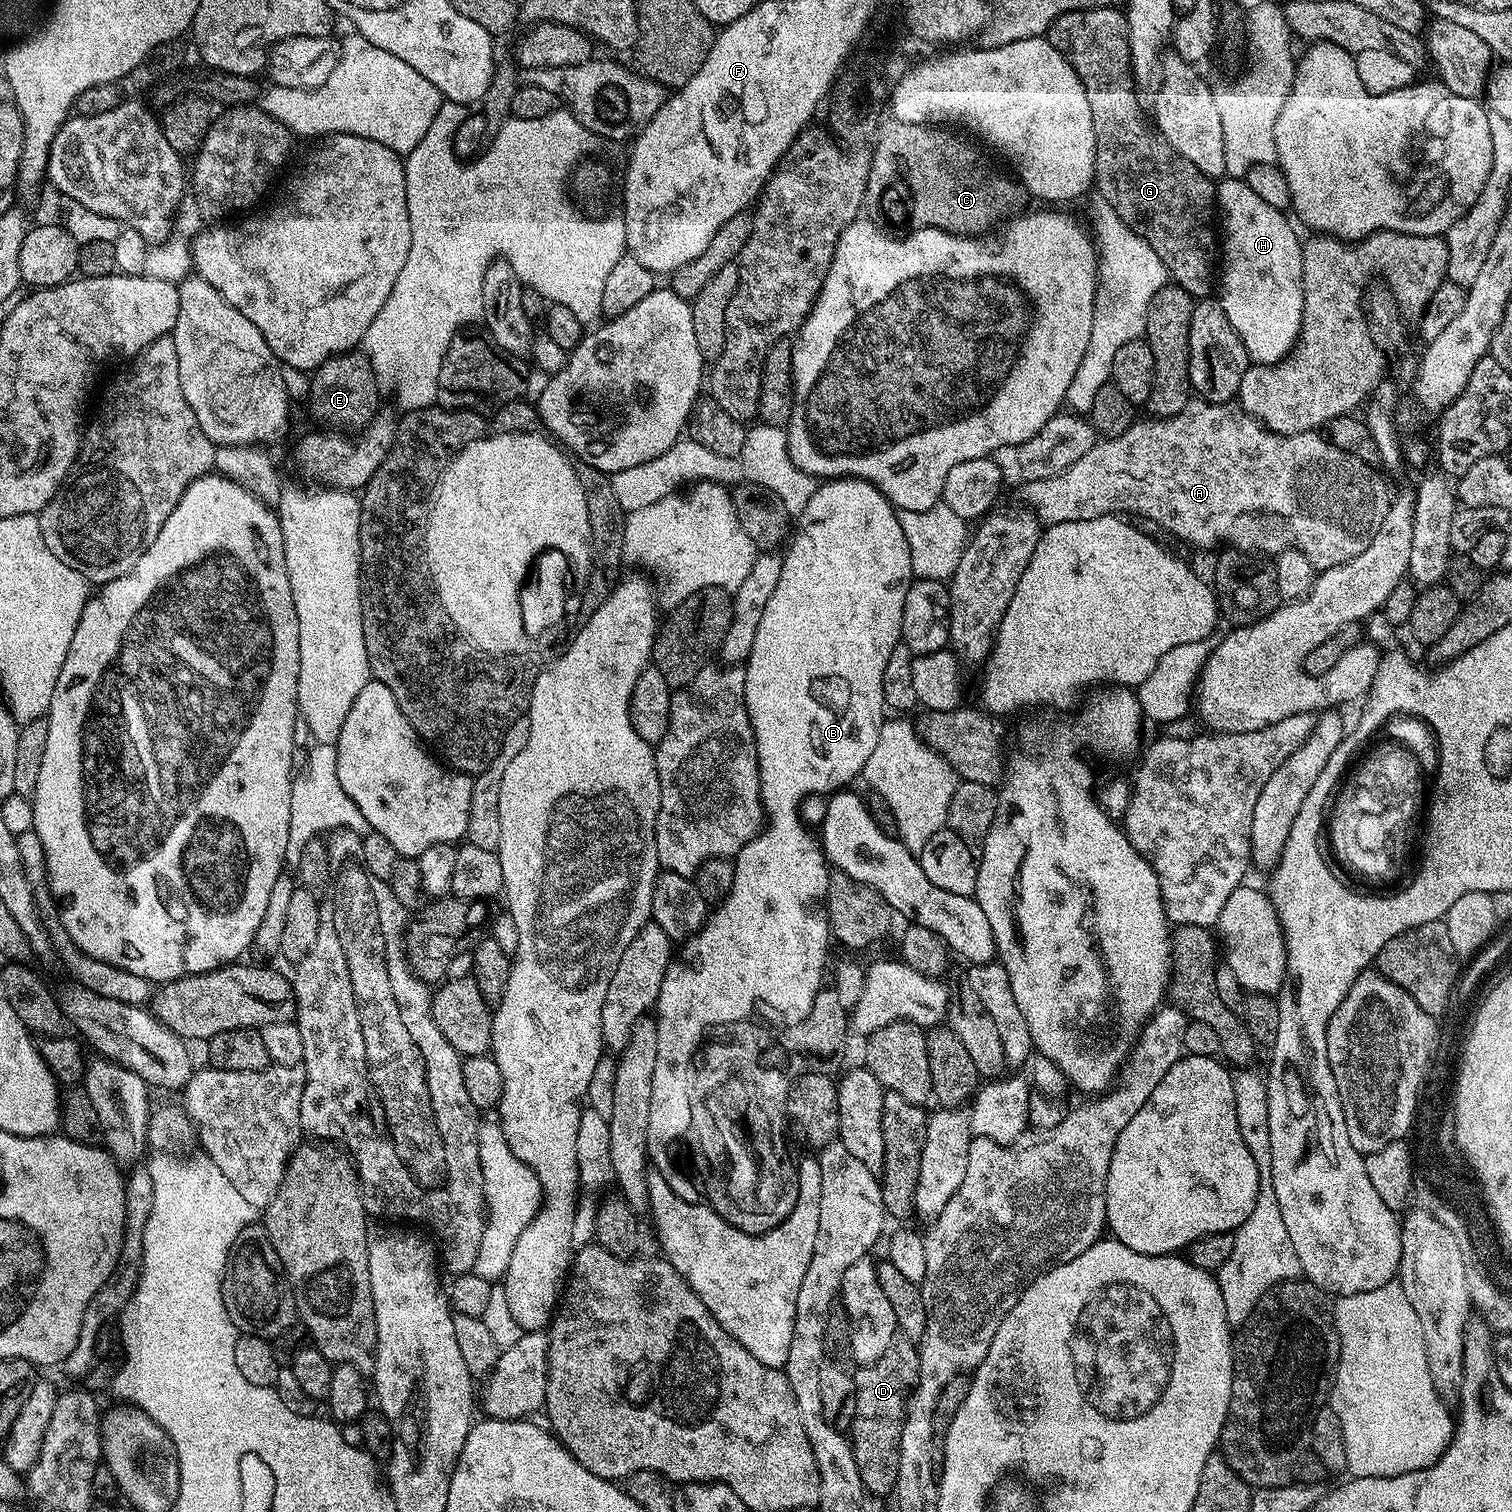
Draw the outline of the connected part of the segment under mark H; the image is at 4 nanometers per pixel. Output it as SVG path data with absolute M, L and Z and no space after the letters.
M1221 179L1216 184L1216 199L1222 213L1223 264L1218 288L1224 293L1219 293L1220 305L1222 310L1226 310L1226 318L1230 318L1230 326L1234 326L1238 338L1242 338L1249 361L1277 364L1296 347L1304 318L1301 237L1296 237L1291 222L1284 217L1287 215L1281 209L1270 206L1259 194L1250 190L1247 179Z

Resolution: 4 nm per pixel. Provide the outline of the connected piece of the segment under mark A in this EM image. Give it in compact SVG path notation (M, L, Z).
M1193 398L1178 414L1148 419L1149 421L1143 420L1133 424L1126 434L1101 439L1090 450L1090 454L1082 454L1082 458L1078 458L1078 462L1071 464L1062 474L1053 476L1050 480L1039 480L1023 485L1019 492L1025 501L1021 501L1035 512L1041 525L1044 526L1140 511L1142 515L1149 516L1150 519L1173 532L1178 539L1185 540L1196 548L1212 548L1215 544L1224 544L1220 546L1227 546L1237 552L1259 554L1265 558L1275 558L1279 552L1295 550L1306 554L1306 558L1310 558L1310 562L1317 570L1323 570L1342 566L1342 562L1350 562L1350 558L1358 558L1358 554L1362 554L1362 550L1368 548L1368 543L1372 541L1378 526L1382 526L1382 518L1386 518L1388 508L1394 499L1393 493L1388 493L1388 484L1383 480L1385 477L1373 465L1362 462L1362 458L1358 458L1353 452L1344 452L1338 446L1334 446L1327 435L1313 430L1283 436L1265 428L1249 412L1231 403L1210 404L1203 398Z

